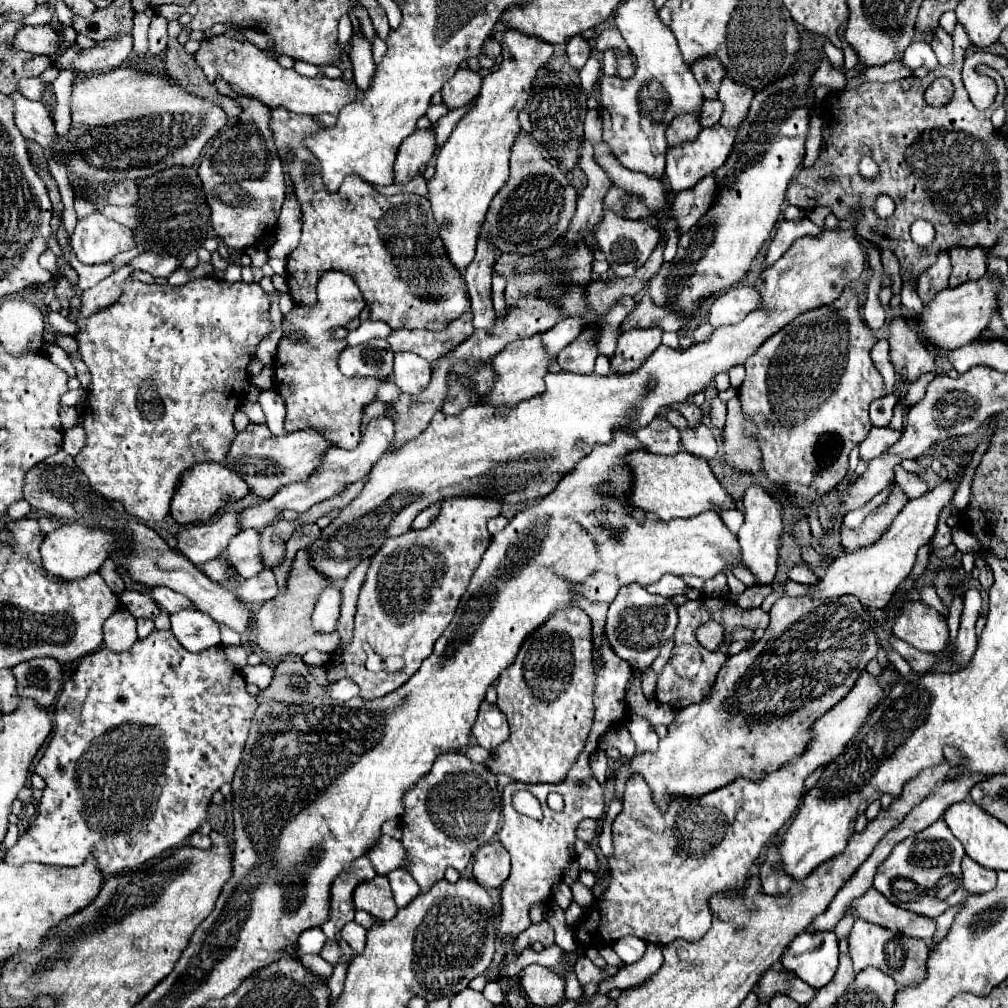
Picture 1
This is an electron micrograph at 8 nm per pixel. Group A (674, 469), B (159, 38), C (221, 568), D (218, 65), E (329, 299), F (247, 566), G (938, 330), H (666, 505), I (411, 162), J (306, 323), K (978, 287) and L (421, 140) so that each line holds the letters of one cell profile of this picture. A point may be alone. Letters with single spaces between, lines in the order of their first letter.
A H
B
C
D
E J
F
G K
I L

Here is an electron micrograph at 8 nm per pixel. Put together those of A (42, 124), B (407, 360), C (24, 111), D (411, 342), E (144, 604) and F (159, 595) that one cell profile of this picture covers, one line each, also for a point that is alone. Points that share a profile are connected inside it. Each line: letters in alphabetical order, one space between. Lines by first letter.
A C
B
D
E
F

